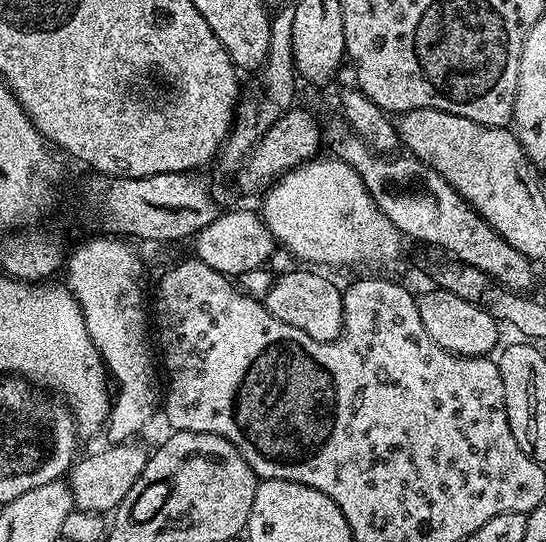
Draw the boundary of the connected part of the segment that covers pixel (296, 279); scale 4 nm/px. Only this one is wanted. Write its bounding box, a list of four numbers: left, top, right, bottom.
[262,267,344,341]

